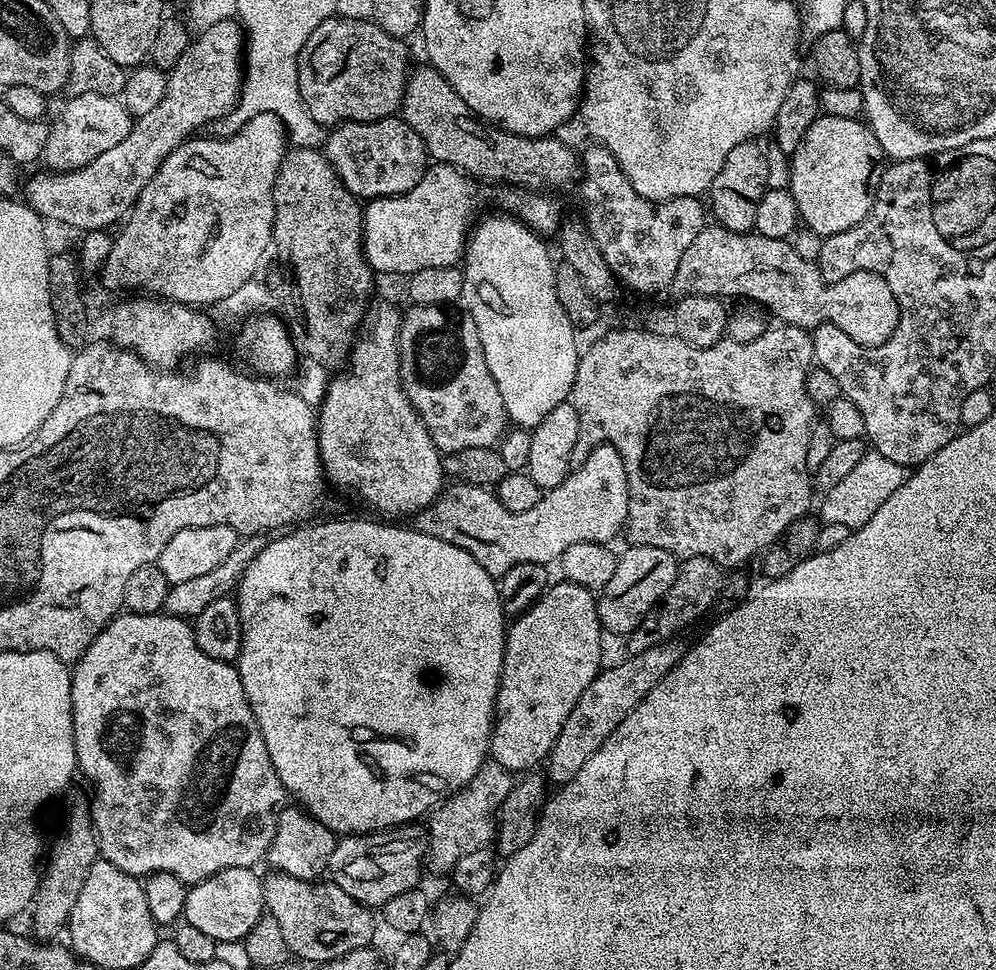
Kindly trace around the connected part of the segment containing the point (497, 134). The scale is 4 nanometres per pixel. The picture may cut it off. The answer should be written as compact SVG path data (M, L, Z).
M423 66L411 73L404 83L404 102L402 105L402 119L411 126L422 138L424 147L433 161L441 164L453 164L455 168L463 170L477 181L501 180L504 186L519 186L524 190L556 190L552 188L568 188L577 183L582 175L582 160L568 144L555 140L555 135L547 136L518 136L513 132L506 132L503 128L493 127L492 136L487 132L485 121L475 116L458 98L458 94L442 78L437 68Z

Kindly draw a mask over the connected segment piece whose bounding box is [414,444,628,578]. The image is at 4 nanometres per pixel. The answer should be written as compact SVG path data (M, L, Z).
M600 444L590 450L590 458L582 462L582 466L573 468L561 484L547 489L541 495L540 501L530 510L511 512L502 506L495 491L480 488L476 484L453 483L445 487L431 506L416 513L414 527L417 532L425 532L434 538L442 538L470 554L482 570L486 570L493 578L506 574L515 564L542 564L552 566L559 561L560 556L569 546L577 542L594 542L595 544L613 543L616 535L625 531L628 523L628 479L624 463L614 446Z

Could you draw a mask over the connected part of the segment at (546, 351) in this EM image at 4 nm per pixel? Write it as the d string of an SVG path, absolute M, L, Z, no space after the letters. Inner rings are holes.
M503 215L488 216L484 221L481 219L467 237L466 251L462 257L462 300L467 312L474 318L474 326L478 326L478 338L482 338L486 366L490 366L490 374L494 374L498 394L502 394L505 417L515 427L531 430L537 428L542 418L554 410L554 406L565 403L572 395L578 359L578 332L573 328L570 318L566 318L562 302L558 302L554 259L548 253L547 246L540 241L543 239L515 216Z

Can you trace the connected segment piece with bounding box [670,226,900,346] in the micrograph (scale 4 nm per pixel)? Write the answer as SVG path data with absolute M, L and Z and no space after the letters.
M706 226L686 246L686 254L678 262L678 270L670 281L671 291L681 296L745 296L745 301L760 308L773 312L780 324L792 324L796 328L815 330L822 324L834 324L838 330L850 334L854 342L862 346L878 346L894 334L900 317L900 307L894 296L894 290L886 282L884 276L876 272L855 272L849 276L840 277L837 284L829 284L822 278L819 267L813 261L802 258L798 250L788 240L766 238L759 232L735 232L719 226Z

